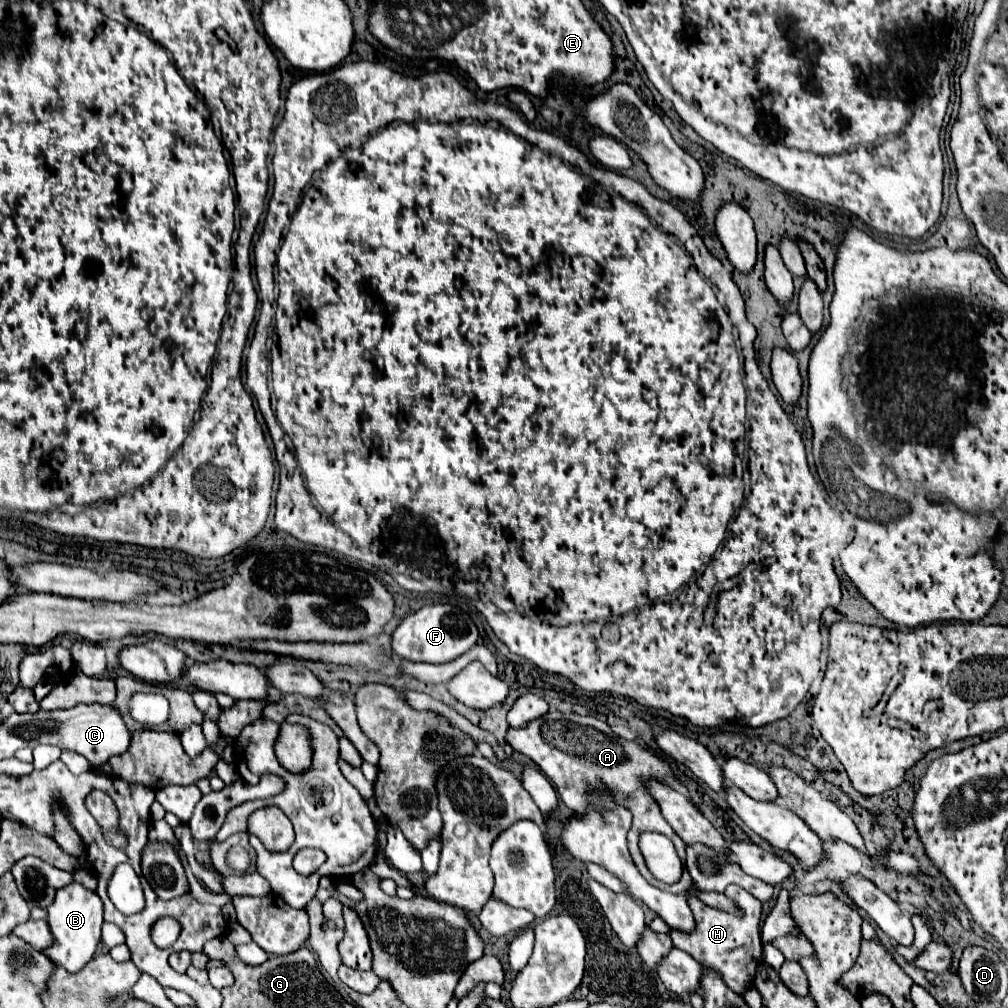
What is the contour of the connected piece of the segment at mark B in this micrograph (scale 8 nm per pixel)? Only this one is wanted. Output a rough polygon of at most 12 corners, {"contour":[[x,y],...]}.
{"contour":[[80,883],[46,909],[42,953],[70,973],[96,953],[104,903]]}

